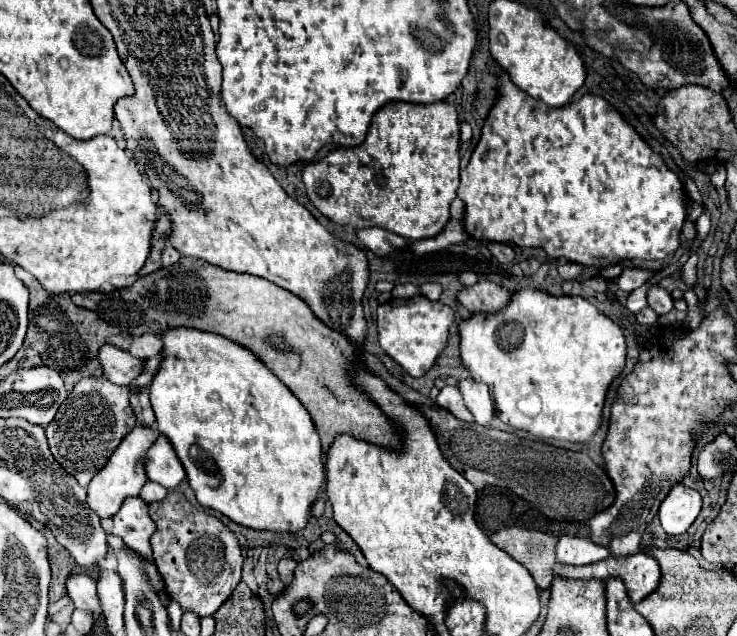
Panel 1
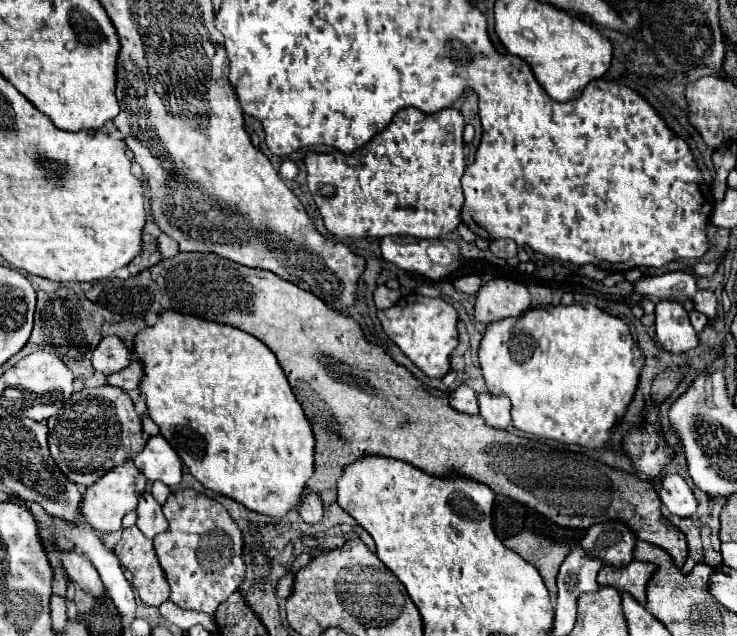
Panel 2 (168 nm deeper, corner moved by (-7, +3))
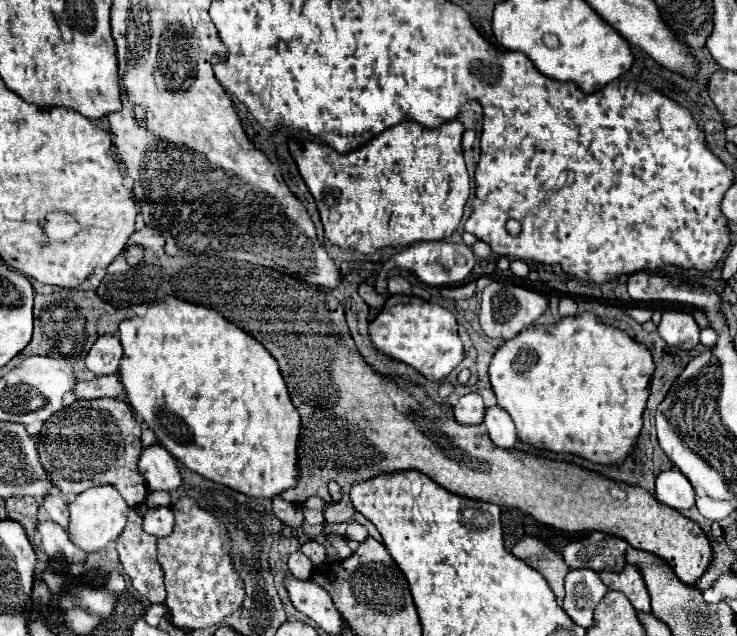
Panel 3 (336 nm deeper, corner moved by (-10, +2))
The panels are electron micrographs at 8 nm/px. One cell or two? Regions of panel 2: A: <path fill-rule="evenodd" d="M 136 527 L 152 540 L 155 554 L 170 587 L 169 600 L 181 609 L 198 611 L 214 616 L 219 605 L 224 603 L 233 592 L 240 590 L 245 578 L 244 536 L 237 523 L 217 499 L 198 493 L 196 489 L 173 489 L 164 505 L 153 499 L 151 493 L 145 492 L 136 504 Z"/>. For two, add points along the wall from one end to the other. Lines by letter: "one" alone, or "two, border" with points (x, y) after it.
A: two, border (162, 506), (161, 512), (167, 521), (167, 526), (152, 540)

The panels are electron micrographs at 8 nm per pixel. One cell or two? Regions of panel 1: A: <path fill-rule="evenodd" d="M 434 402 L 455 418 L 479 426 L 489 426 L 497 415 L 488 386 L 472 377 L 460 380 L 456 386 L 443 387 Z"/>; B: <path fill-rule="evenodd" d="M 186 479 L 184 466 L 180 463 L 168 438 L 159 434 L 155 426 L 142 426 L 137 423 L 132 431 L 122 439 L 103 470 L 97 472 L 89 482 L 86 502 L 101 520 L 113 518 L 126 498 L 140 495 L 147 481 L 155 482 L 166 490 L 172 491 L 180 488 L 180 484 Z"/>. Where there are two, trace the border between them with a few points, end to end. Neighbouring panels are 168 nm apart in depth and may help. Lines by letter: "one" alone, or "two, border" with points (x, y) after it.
A: two, border (457, 385), (464, 405), (475, 422)
B: two, border (159, 434), (147, 448), (142, 458), (143, 472), (148, 480)

